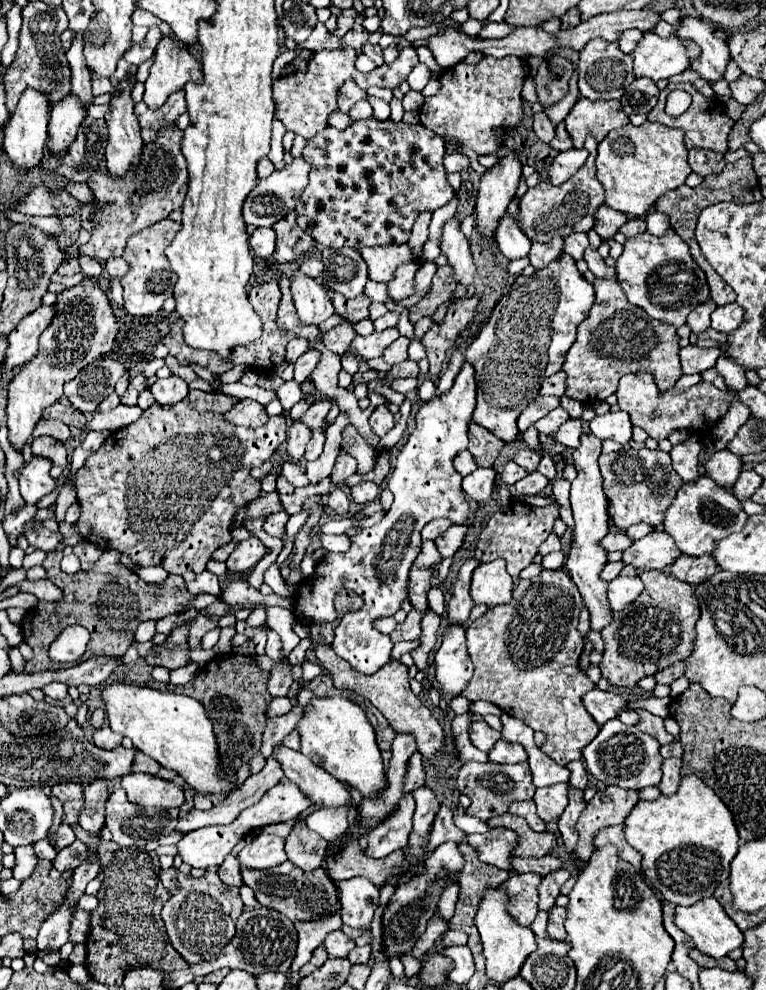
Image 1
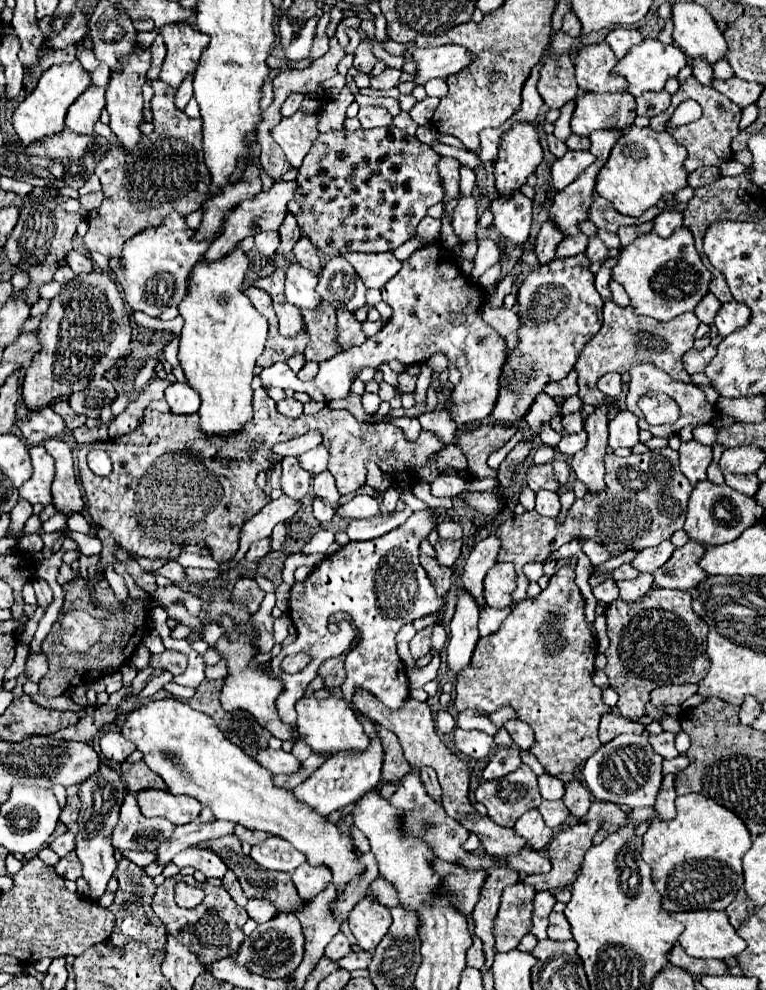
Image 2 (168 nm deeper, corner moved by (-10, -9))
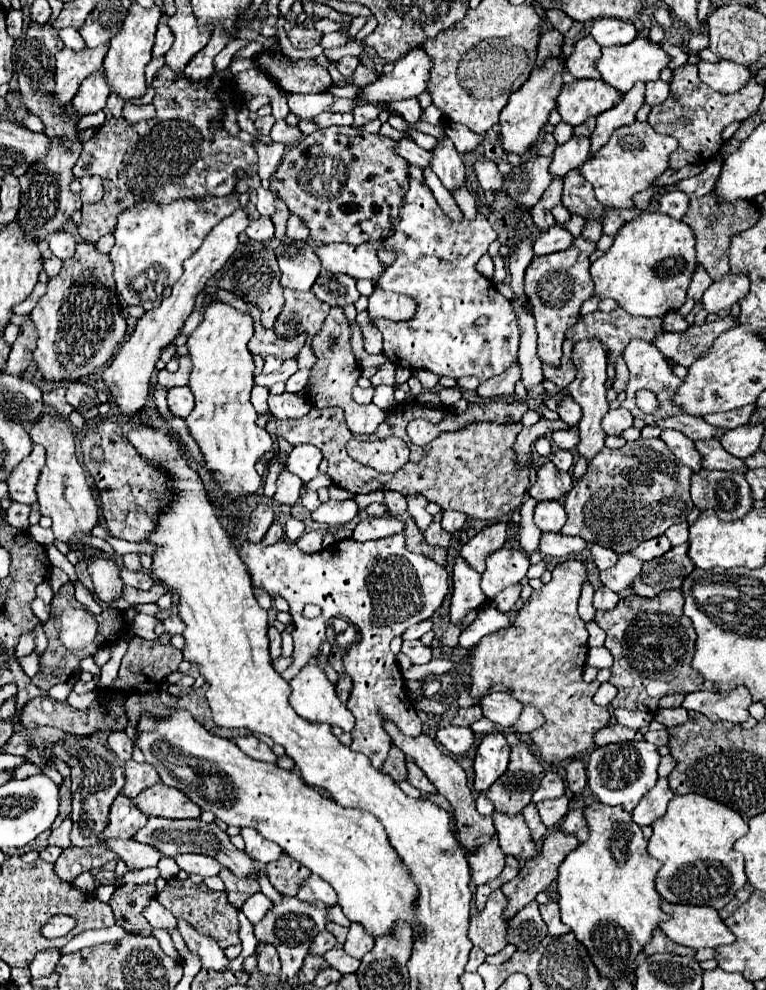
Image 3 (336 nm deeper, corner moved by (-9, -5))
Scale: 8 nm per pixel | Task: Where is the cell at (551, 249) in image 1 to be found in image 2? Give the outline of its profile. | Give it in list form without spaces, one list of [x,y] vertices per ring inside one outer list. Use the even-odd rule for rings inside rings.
[[[546,221],[542,225],[538,239],[536,239],[536,257],[540,259],[542,265],[548,265],[548,261],[556,259],[556,249],[562,239],[564,239],[564,235],[560,233],[560,229],[556,229],[556,225],[552,221]]]

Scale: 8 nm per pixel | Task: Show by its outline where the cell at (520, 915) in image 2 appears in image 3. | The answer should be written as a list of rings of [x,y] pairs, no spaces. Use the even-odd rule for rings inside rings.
[[[501,891],[491,893],[485,909],[471,917],[469,939],[483,953],[493,955],[507,945],[507,921],[503,919],[503,909],[507,905],[507,897]]]

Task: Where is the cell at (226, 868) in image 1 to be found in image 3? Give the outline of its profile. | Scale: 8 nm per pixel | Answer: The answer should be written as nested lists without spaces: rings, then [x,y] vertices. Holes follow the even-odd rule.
[[[221,869],[219,871],[219,877],[223,879],[225,883],[225,893],[229,897],[229,903],[237,909],[241,909],[241,905],[245,903],[247,897],[251,897],[253,893],[259,891],[259,883],[253,881],[253,879],[241,879],[241,877],[235,877],[229,869]]]

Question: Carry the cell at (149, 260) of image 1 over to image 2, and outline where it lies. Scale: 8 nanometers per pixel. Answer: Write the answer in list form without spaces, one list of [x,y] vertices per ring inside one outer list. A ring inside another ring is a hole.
[[[172,213],[162,225],[142,231],[126,241],[120,257],[122,267],[116,271],[116,279],[124,289],[126,303],[132,309],[144,311],[150,317],[160,317],[166,307],[176,307],[184,299],[188,273],[208,249],[208,243],[190,241],[192,233],[194,231],[186,225],[184,217]]]

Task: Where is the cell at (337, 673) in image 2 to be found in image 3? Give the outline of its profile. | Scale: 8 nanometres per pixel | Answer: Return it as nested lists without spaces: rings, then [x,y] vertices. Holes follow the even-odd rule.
[[[339,677],[339,681],[337,681],[337,697],[339,697],[343,703],[347,703],[347,697],[349,697],[349,693],[351,693],[351,687],[353,687],[353,683],[351,683],[349,677]]]

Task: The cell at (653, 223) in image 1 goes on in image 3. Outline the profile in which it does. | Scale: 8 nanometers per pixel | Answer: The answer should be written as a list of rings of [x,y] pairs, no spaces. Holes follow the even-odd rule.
[[[667,191],[661,195],[659,203],[661,203],[661,207],[659,207],[661,213],[665,213],[673,219],[681,219],[687,213],[689,197],[683,191]]]

